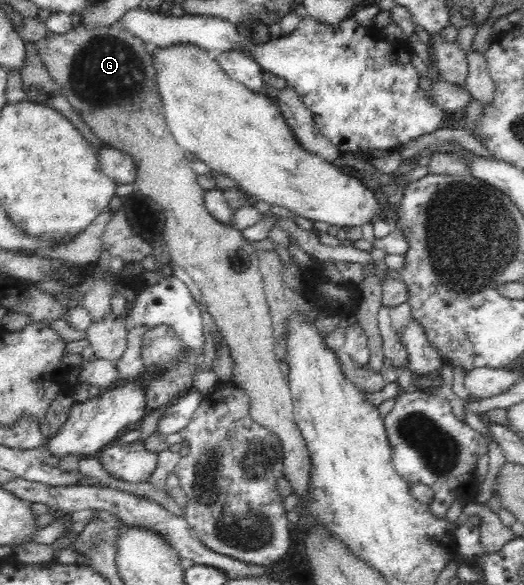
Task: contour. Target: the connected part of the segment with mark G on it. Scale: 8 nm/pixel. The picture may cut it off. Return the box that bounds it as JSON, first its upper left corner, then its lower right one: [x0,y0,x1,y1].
[34,22,311,506]

